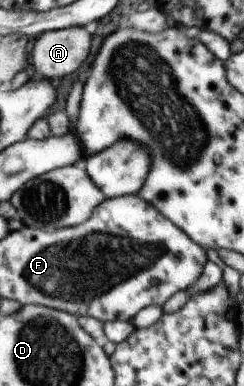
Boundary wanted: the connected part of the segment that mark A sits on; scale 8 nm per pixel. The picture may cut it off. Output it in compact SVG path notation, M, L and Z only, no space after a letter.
M69 27L41 34L33 46L33 74L62 79L77 71L91 49L91 35L83 27Z

